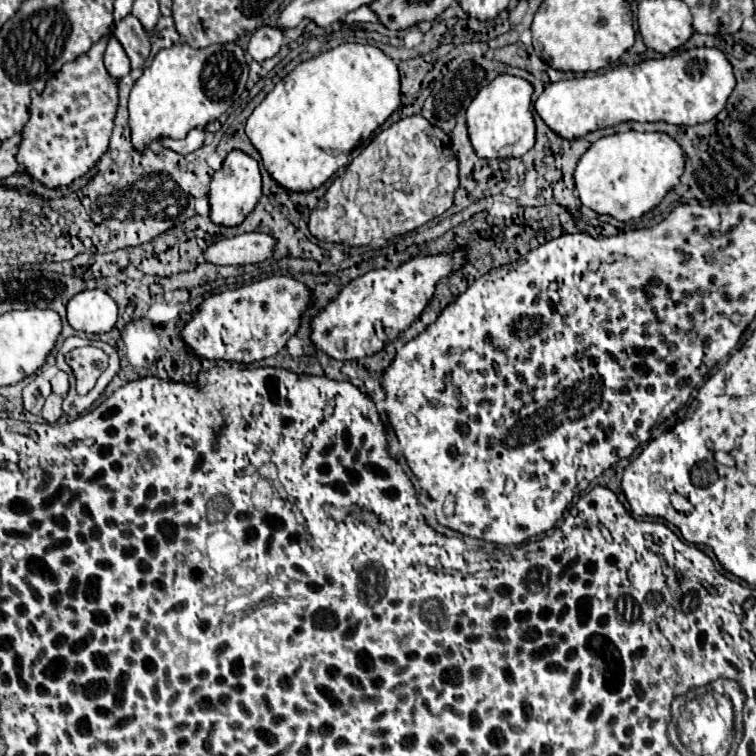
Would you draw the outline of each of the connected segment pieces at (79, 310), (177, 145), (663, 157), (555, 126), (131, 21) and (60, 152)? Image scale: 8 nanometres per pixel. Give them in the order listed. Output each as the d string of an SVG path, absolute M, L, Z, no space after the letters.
M102 289L80 291L68 301L68 323L82 333L106 333L114 327L118 309L114 299Z
M192 129L184 139L180 141L174 141L170 137L160 137L160 143L166 147L166 149L172 149L176 153L192 153L196 149L200 149L204 145L204 139L206 139L206 131L204 129Z
M624 131L592 143L576 165L574 181L580 201L586 207L618 221L630 221L656 207L662 197L678 185L682 171L684 153L670 135Z
M694 47L638 65L618 65L594 77L576 77L546 85L534 103L544 123L564 139L622 121L666 121L672 125L698 125L712 121L736 87L736 77L726 55L716 47Z
M134 15L124 17L116 25L114 37L122 43L126 55L130 59L132 69L144 67L144 63L146 63L146 59L150 55L150 39L148 39L148 33L144 31L142 23Z
M98 41L88 53L66 63L46 83L42 95L32 93L32 117L22 129L24 139L16 159L32 179L48 187L70 185L76 177L82 177L90 167L94 167L100 155L108 149L118 107L118 85L104 69L104 47L106 41Z

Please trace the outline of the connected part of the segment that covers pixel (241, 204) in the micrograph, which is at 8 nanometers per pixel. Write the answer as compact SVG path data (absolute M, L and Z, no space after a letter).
M234 149L228 153L228 157L224 159L222 167L214 173L212 183L210 183L210 219L216 225L240 225L244 221L244 217L256 207L258 199L262 195L262 181L260 181L260 167L258 161L252 159L250 155L246 155L240 149Z

